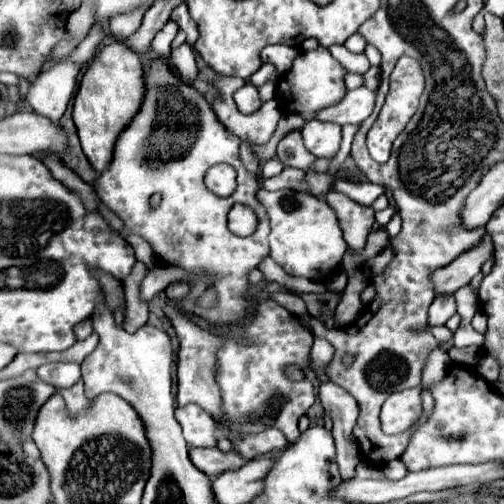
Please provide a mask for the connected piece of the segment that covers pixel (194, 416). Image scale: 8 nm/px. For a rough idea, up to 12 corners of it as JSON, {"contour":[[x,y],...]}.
{"contour":[[196,404],[176,408],[188,446],[216,446],[218,422]]}

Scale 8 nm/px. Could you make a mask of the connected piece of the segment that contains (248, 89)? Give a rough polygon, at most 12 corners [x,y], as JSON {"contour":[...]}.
{"contour":[[244,84],[234,92],[234,102],[246,114],[262,106],[258,88]]}

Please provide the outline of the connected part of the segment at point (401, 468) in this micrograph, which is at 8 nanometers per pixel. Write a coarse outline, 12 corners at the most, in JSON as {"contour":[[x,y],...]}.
{"contour":[[396,458],[384,466],[388,480],[406,476],[406,466]]}

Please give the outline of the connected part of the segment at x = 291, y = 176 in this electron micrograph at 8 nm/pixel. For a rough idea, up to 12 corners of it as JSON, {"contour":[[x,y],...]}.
{"contour":[[284,168],[264,178],[266,190],[292,188],[308,192],[304,172]]}

